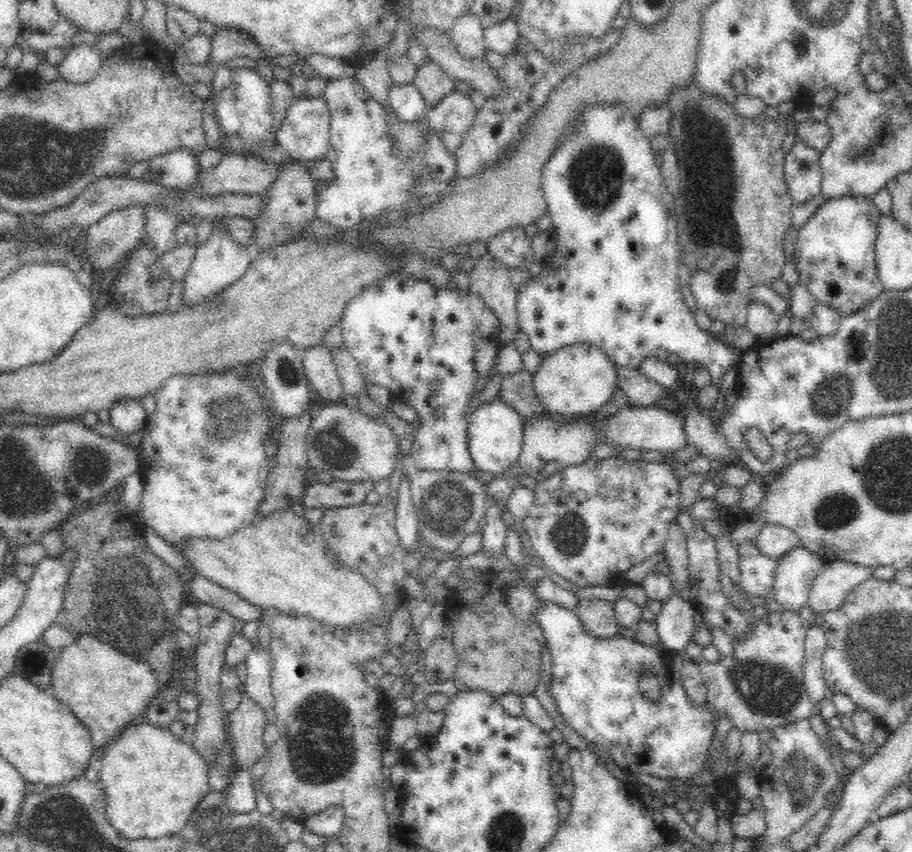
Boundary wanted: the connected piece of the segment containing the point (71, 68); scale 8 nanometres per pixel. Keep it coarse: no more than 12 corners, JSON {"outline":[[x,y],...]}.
{"outline":[[72,46],[56,66],[60,78],[86,84],[106,56],[94,46]]}

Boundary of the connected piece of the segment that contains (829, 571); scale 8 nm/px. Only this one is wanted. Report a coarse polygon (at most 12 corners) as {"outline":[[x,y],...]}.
{"outline":[[824,560],[808,606],[836,610],[852,590],[872,580],[876,568]]}

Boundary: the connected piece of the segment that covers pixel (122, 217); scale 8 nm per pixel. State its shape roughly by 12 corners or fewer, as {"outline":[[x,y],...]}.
{"outline":[[144,206],[108,212],[88,230],[86,266],[114,266],[146,242]]}

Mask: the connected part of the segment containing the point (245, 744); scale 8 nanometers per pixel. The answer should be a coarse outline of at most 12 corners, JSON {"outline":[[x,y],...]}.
{"outline":[[242,690],[228,712],[236,770],[254,768],[268,754],[266,710]]}

